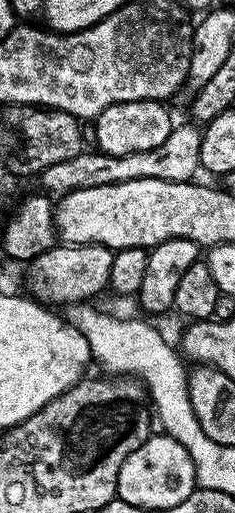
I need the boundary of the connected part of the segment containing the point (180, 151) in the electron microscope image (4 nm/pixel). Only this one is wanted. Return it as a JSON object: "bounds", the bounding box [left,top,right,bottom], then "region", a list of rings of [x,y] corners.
{"bounds":[40,125,202,196],"region":[[[175,125],[168,140],[164,140],[164,144],[160,144],[160,148],[148,148],[148,152],[132,152],[128,156],[83,152],[77,154],[72,160],[64,160],[64,164],[52,164],[52,168],[43,170],[40,175],[43,186],[41,189],[51,195],[61,196],[70,190],[96,188],[104,184],[127,182],[133,178],[189,182],[197,175],[194,173],[199,173],[200,170],[198,161],[200,160],[200,140],[202,139],[202,130],[197,125],[189,125]]]}

